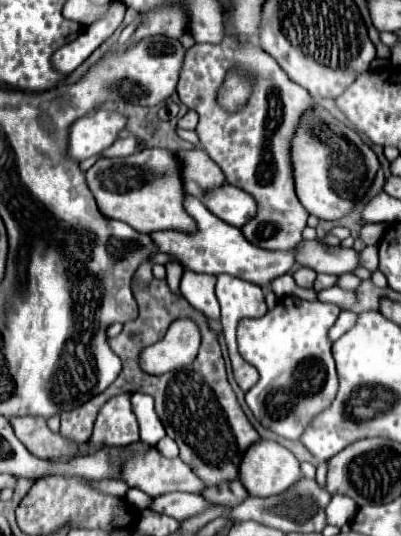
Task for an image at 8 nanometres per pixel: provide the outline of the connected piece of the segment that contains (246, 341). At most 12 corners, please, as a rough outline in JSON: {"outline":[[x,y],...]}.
{"outline":[[290,295],[242,319],[246,403],[298,439],[336,397],[340,309]]}

